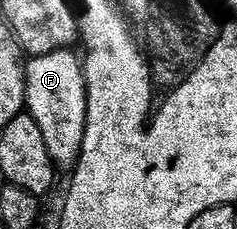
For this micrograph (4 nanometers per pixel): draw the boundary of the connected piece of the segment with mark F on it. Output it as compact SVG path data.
M65 49L54 53L31 56L24 65L24 106L26 114L38 121L46 153L50 153L52 166L61 172L71 172L80 159L80 146L86 121L86 89L84 68L79 54Z

